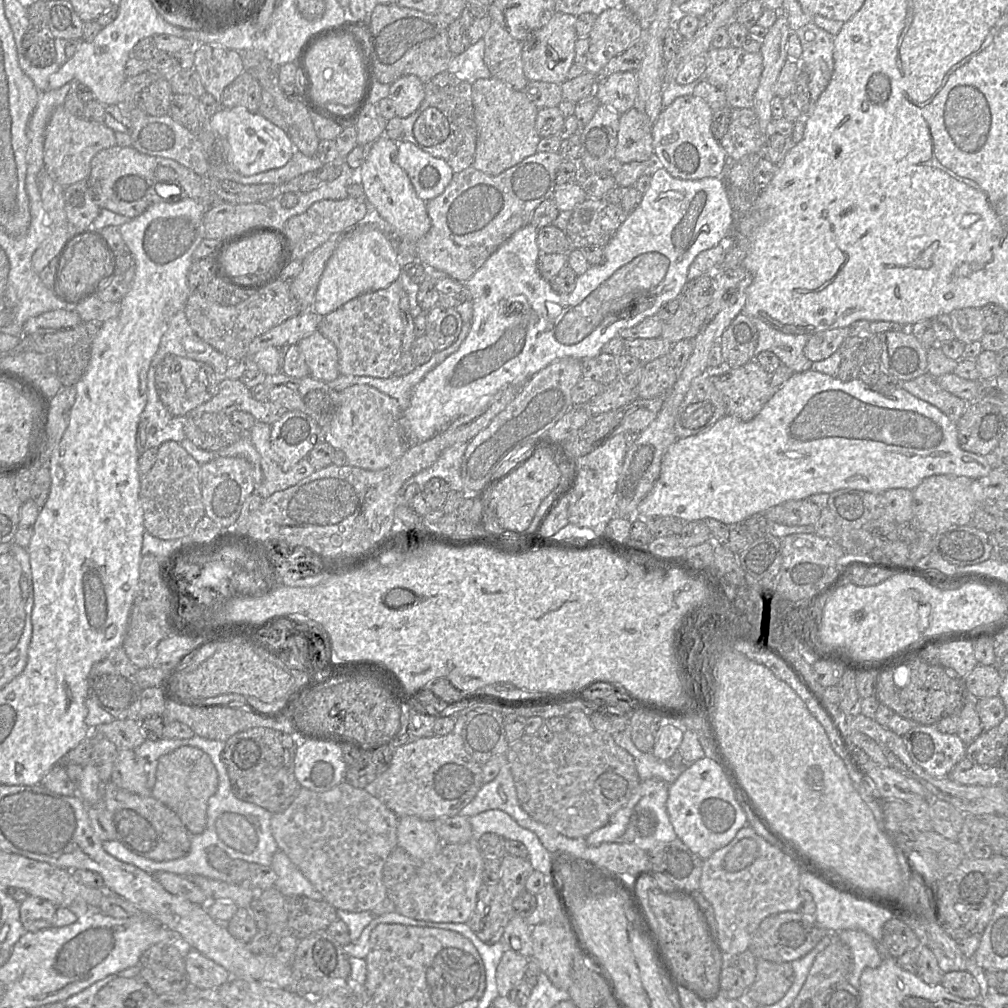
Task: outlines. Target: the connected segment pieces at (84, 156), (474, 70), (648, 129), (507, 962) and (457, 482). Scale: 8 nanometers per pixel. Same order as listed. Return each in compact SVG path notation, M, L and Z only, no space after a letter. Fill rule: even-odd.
M64 105L57 107L48 122L44 141L44 168L64 187L88 179L91 161L101 150L116 144L115 131L104 123L91 122L71 114Z
M483 38L475 43L471 43L464 52L453 56L447 71L470 84L473 84L476 80L481 78L492 77L484 63L484 47L485 43Z
M636 107L619 116L615 158L622 164L654 161L652 125Z
M505 950L496 971L499 996L508 997L511 989L525 979L528 960L511 950Z
M464 442L447 448L433 465L409 478L402 485L402 488L407 488L410 484L416 483L419 489L423 489L431 478L441 478L451 490L464 491L464 484L461 479L461 463L467 445L468 443Z

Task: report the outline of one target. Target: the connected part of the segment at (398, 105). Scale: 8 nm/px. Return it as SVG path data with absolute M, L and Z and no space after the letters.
M406 75L390 84L388 98L392 101L396 116L412 115L425 97L424 83L415 75Z

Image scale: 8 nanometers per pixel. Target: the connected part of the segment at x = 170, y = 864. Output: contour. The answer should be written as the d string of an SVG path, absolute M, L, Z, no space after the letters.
M197 735L189 739L162 738L157 741L146 739L134 751L145 761L145 770L148 775L147 787L152 791L156 783L156 770L159 758L183 746L196 747L208 754L216 768L219 779L217 791L208 801L206 828L201 834L191 835L191 846L188 854L179 859L156 862L132 853L116 840L103 841L102 846L104 850L117 860L134 865L151 875L158 872L170 872L181 876L201 875L227 883L234 883L228 873L220 872L208 861L207 848L209 846L218 846L232 860L239 859L248 863L271 866L273 855L279 850L270 828L272 814L258 805L238 799L233 794L226 767L221 759L225 742L205 739Z

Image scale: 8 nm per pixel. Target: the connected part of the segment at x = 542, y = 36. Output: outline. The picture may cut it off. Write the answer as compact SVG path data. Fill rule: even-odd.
M556 11L551 21L523 42L523 70L528 81L552 82L562 84L567 73L575 63L577 17Z

